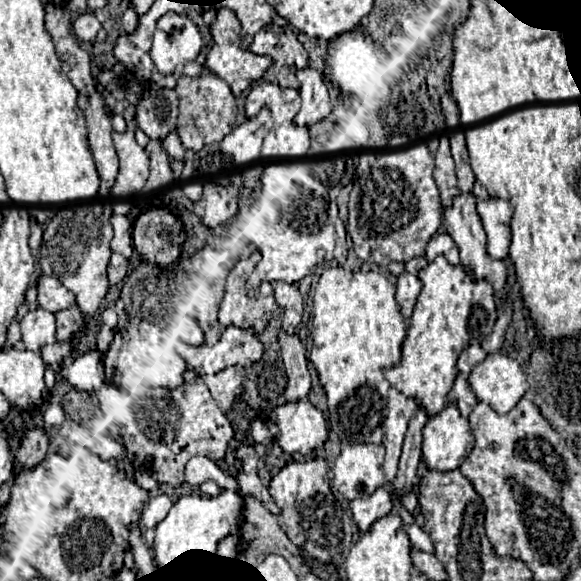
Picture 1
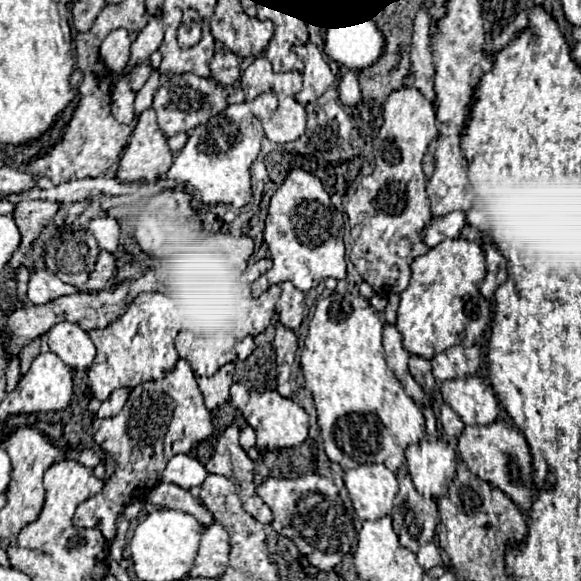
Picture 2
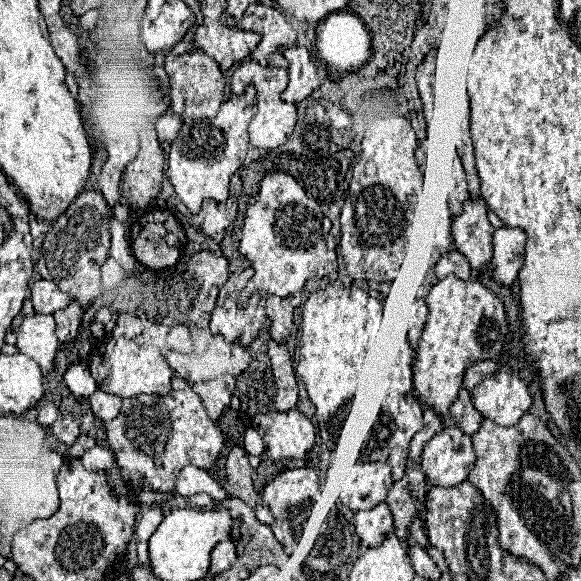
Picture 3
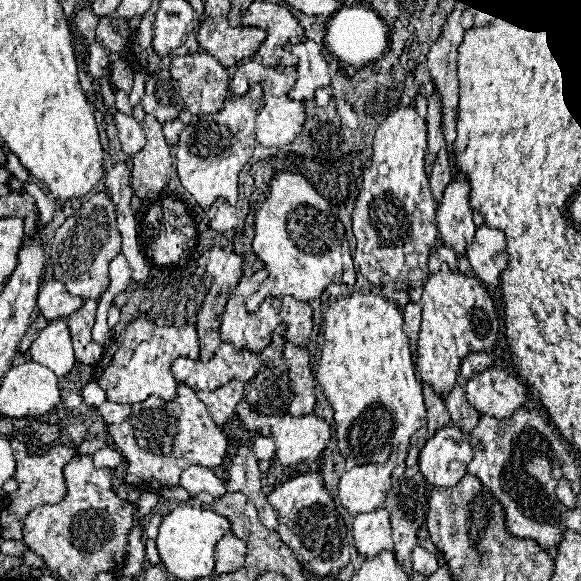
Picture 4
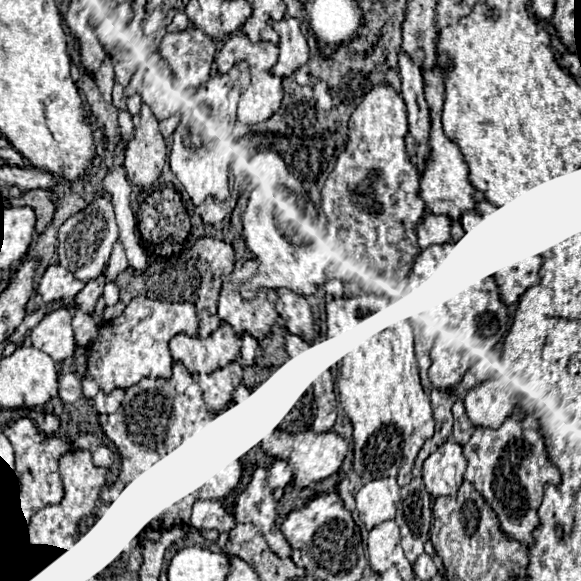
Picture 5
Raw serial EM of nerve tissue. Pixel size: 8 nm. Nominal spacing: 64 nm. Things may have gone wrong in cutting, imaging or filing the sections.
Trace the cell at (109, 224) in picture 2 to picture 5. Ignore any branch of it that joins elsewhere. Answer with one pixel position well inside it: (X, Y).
(118, 263)

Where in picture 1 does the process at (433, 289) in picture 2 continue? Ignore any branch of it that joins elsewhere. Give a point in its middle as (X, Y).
(453, 311)

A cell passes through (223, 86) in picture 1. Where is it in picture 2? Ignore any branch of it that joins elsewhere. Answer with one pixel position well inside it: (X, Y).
(225, 67)

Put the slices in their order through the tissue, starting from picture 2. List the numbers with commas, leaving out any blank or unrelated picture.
2, 5, 4, 3, 1

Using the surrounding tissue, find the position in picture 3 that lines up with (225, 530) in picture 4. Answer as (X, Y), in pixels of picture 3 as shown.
(218, 530)

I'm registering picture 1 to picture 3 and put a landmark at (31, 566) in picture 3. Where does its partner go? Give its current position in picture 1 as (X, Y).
(39, 559)

